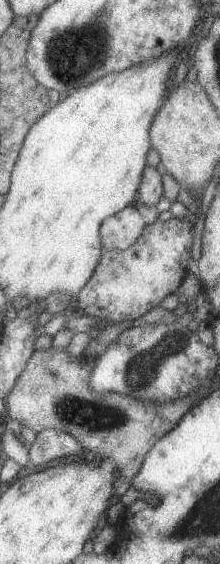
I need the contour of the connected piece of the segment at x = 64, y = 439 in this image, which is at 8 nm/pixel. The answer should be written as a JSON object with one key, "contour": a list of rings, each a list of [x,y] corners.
{"contour":[[[56,428],[45,429],[37,433],[36,440],[30,446],[29,456],[35,466],[45,466],[58,457],[70,459],[71,455],[75,455],[77,459],[82,448],[80,442],[69,433]]]}

